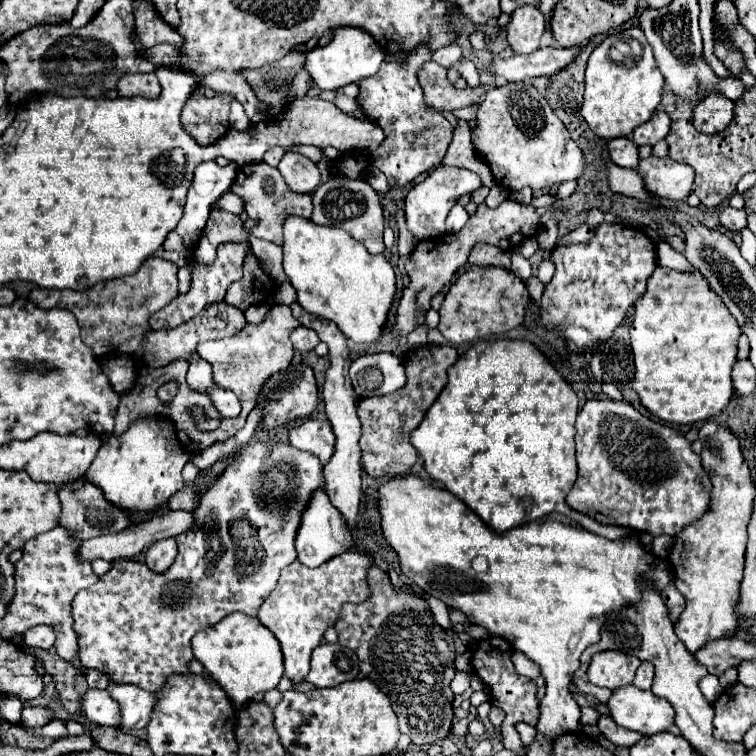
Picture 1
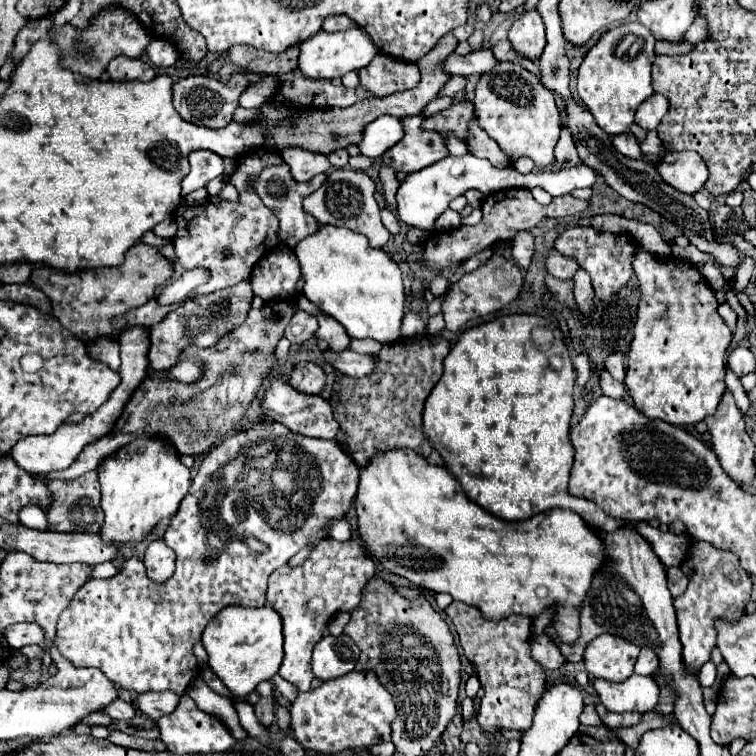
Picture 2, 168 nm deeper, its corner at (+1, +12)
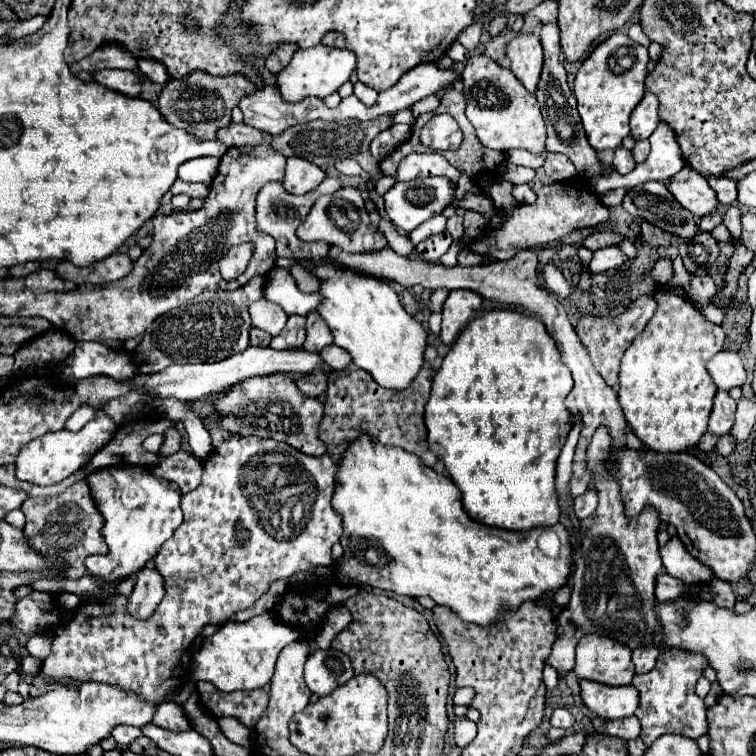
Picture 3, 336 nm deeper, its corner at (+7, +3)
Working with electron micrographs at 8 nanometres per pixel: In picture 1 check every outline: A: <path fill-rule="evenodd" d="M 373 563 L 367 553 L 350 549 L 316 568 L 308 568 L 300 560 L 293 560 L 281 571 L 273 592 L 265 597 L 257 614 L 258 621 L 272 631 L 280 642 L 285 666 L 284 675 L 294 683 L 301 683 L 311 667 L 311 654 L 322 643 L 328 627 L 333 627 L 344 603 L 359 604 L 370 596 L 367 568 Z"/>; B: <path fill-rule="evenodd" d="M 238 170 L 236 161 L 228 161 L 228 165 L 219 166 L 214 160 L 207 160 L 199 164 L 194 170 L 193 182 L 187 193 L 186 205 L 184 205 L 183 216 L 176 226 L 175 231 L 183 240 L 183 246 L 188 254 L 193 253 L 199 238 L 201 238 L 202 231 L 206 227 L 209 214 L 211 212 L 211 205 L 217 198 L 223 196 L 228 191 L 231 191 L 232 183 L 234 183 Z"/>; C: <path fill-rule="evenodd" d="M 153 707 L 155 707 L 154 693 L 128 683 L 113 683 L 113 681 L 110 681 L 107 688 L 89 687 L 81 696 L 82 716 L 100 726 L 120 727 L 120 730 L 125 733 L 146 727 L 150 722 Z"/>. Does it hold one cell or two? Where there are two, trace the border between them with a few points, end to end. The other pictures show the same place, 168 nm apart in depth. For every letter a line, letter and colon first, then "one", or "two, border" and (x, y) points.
A: one
B: one
C: two, border (105, 688), (119, 709), (119, 726)

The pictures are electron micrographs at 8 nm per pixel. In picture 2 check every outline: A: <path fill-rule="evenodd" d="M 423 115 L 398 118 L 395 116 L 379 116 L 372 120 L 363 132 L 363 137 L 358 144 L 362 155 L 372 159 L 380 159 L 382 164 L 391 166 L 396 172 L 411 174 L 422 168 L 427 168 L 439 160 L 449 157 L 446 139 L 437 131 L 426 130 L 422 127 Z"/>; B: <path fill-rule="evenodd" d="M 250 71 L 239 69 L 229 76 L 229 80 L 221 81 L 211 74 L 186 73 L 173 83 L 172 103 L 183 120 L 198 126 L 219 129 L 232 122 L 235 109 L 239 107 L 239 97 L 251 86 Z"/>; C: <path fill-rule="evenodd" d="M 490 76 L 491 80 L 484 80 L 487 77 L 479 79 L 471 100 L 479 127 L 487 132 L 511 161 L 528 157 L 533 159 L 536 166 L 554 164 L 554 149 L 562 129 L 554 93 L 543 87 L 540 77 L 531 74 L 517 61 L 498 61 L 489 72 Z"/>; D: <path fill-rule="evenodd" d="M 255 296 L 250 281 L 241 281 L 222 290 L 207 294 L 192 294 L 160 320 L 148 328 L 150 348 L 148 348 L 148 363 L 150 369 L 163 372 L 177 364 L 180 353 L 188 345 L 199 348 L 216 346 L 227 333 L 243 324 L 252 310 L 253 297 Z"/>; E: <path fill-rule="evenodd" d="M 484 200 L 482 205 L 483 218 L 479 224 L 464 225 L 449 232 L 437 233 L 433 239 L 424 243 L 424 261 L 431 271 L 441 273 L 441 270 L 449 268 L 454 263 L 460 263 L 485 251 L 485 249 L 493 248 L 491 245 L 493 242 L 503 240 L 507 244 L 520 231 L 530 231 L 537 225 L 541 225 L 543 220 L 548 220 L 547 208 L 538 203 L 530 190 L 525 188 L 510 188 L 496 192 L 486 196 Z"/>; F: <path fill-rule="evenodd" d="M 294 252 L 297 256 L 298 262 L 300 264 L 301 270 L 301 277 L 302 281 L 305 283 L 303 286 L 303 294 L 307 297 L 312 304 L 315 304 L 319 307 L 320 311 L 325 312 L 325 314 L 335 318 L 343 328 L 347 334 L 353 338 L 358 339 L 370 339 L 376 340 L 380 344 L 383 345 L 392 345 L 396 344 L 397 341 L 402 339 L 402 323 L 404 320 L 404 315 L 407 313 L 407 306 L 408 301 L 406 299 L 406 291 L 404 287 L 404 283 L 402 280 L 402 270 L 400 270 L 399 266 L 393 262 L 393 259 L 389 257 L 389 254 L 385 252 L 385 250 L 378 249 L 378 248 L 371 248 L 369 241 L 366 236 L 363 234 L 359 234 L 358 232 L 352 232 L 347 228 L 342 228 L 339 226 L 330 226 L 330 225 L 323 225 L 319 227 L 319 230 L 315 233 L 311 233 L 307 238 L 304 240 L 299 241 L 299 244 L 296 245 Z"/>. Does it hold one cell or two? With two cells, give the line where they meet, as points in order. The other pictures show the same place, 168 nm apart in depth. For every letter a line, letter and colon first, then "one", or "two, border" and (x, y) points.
A: two, border (402, 119), (400, 121), (403, 128), (402, 137), (380, 158)
B: one
C: one
D: one
E: one
F: one

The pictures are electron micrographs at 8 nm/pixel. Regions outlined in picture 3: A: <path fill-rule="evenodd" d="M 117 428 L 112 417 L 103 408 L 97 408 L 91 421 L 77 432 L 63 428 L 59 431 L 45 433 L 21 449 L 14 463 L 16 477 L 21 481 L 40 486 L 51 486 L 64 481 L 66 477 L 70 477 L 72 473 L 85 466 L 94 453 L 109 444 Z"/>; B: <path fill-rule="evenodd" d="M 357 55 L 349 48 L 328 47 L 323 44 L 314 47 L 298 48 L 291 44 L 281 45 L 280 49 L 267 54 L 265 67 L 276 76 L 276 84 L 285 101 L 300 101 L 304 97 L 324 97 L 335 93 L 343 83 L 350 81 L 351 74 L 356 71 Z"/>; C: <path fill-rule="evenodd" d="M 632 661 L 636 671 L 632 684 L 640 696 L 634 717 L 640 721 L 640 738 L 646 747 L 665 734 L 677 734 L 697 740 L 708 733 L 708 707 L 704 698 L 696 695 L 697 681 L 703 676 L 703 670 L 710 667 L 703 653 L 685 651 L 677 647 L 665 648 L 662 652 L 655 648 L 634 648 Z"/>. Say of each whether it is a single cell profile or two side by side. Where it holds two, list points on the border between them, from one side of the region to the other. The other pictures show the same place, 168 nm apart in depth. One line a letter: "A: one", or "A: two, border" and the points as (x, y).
A: one
B: two, border (298, 48), (284, 68), (275, 75)
C: two, border (660, 652), (656, 657), (655, 663), (647, 672), (636, 674)

